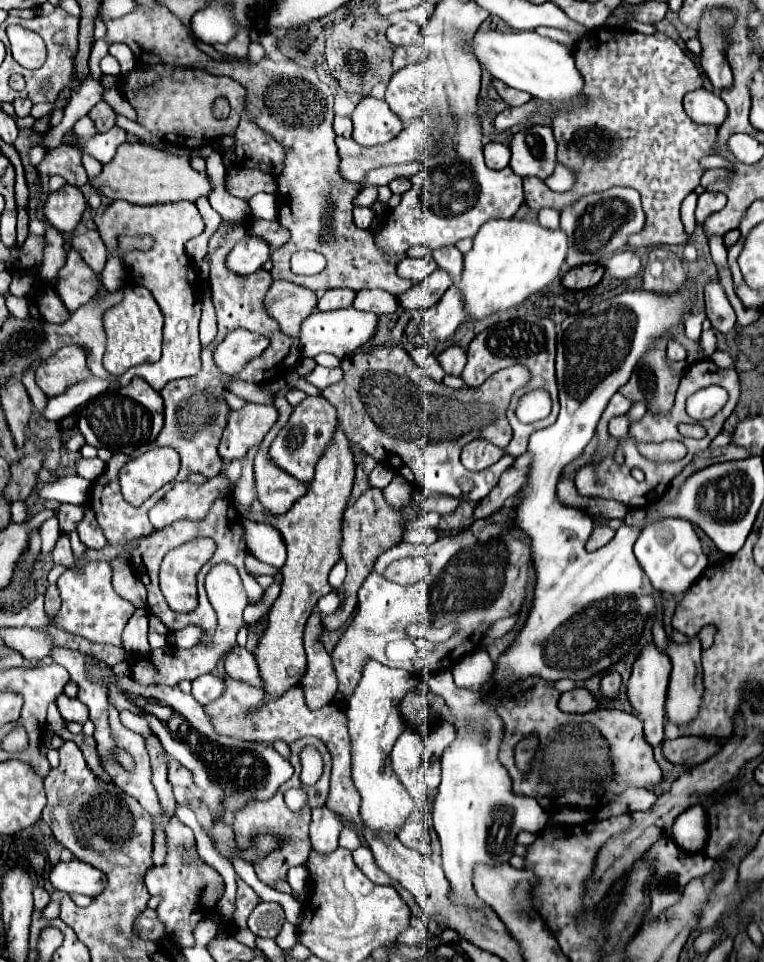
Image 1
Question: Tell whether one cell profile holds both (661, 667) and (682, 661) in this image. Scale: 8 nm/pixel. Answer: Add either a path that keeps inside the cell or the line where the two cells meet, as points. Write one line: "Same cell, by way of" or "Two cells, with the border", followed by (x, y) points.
Two cells, with the border (666, 653), (667, 656), (669, 656), (669, 658), (671, 659), (672, 664), (672, 670), (667, 690), (667, 701), (665, 704), (667, 722)

